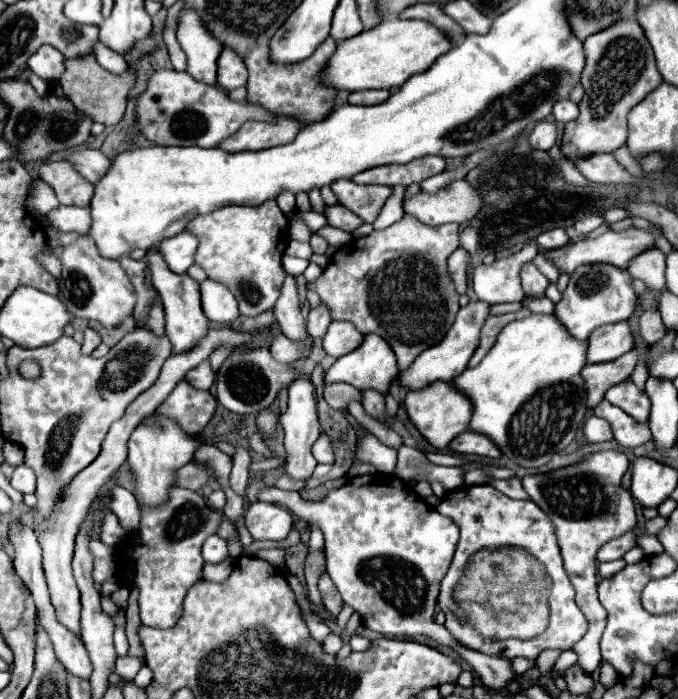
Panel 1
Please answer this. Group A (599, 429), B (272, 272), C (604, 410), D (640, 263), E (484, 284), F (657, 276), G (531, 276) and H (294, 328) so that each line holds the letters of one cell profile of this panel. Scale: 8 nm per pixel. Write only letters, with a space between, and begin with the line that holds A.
A
B
C
D F
E
G
H

